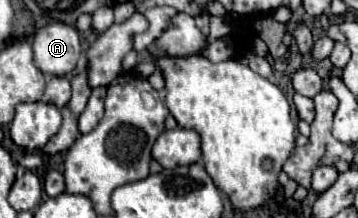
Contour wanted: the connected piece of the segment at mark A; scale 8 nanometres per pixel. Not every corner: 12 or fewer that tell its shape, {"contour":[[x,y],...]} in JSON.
{"contour":[[50,23],[34,35],[34,63],[64,77],[78,65],[76,27]]}

